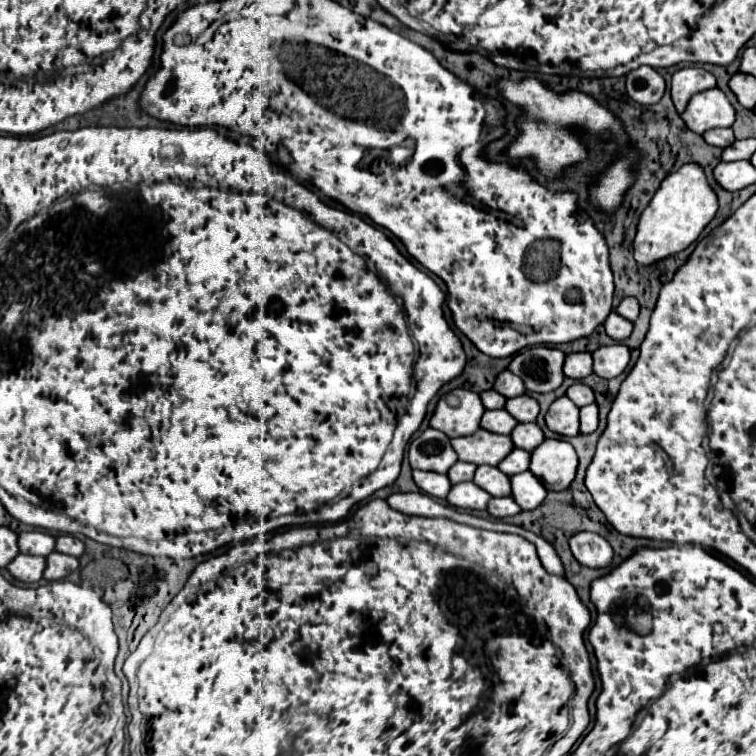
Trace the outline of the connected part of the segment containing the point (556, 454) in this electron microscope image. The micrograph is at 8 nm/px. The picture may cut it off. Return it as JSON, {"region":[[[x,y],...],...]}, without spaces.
{"region":[[[546,439],[530,453],[530,471],[542,481],[546,491],[564,491],[564,489],[568,489],[568,485],[574,481],[576,467],[578,467],[576,451],[572,449],[570,443],[560,441],[560,439]]]}

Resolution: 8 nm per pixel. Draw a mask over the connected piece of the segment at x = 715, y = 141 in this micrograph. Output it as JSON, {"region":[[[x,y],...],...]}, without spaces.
{"region":[[[710,129],[710,131],[704,133],[702,137],[706,139],[708,145],[720,147],[720,149],[726,149],[728,145],[734,143],[734,133],[732,133],[732,129]]]}

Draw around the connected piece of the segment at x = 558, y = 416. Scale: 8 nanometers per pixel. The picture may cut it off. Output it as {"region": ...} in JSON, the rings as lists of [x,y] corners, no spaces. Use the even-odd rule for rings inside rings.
{"region":[[[568,397],[556,399],[550,405],[544,419],[548,429],[558,435],[566,435],[566,437],[578,435],[578,407]]]}

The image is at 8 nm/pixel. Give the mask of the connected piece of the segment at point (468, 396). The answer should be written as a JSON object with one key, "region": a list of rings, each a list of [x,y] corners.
{"region":[[[454,389],[442,395],[436,403],[436,411],[430,417],[430,427],[446,433],[450,439],[472,435],[480,429],[484,405],[478,393],[468,389]]]}

